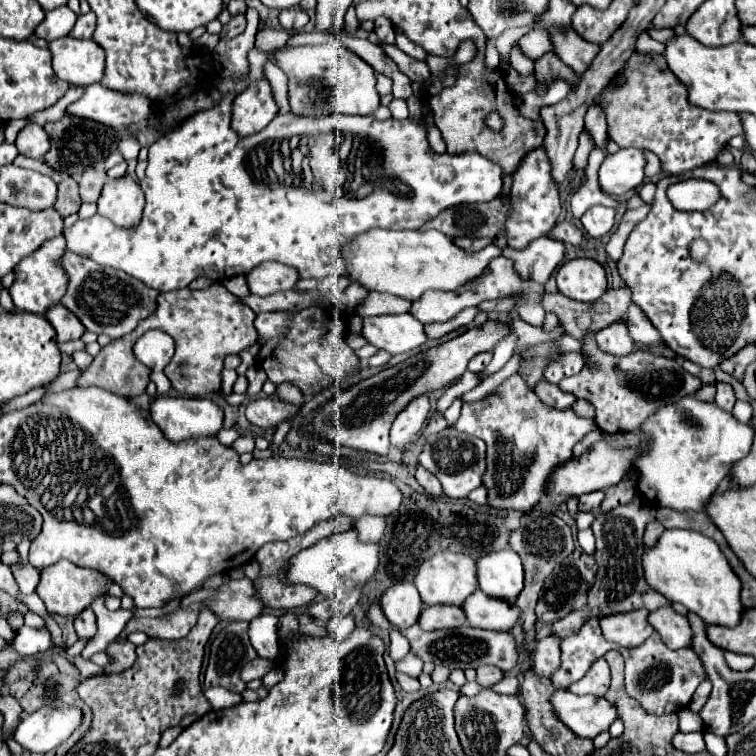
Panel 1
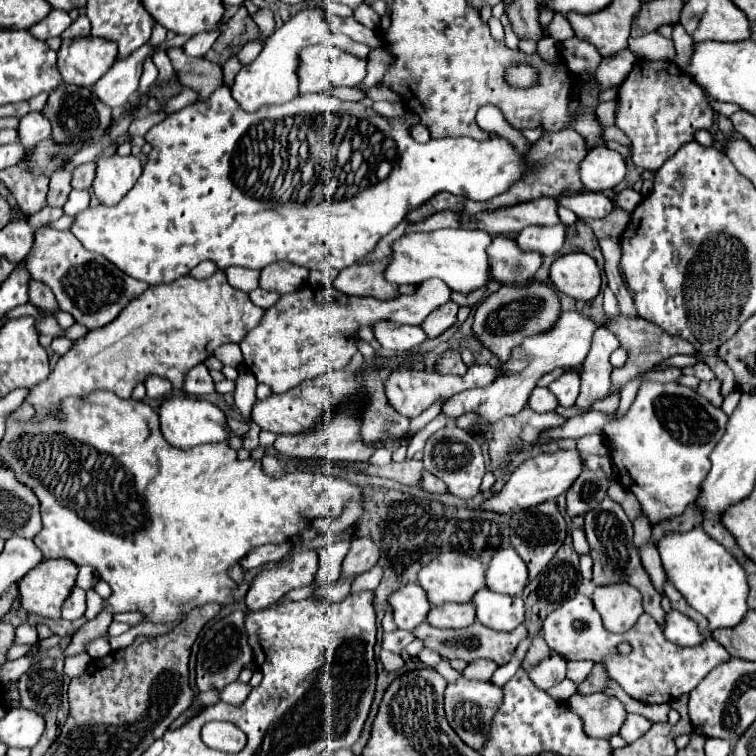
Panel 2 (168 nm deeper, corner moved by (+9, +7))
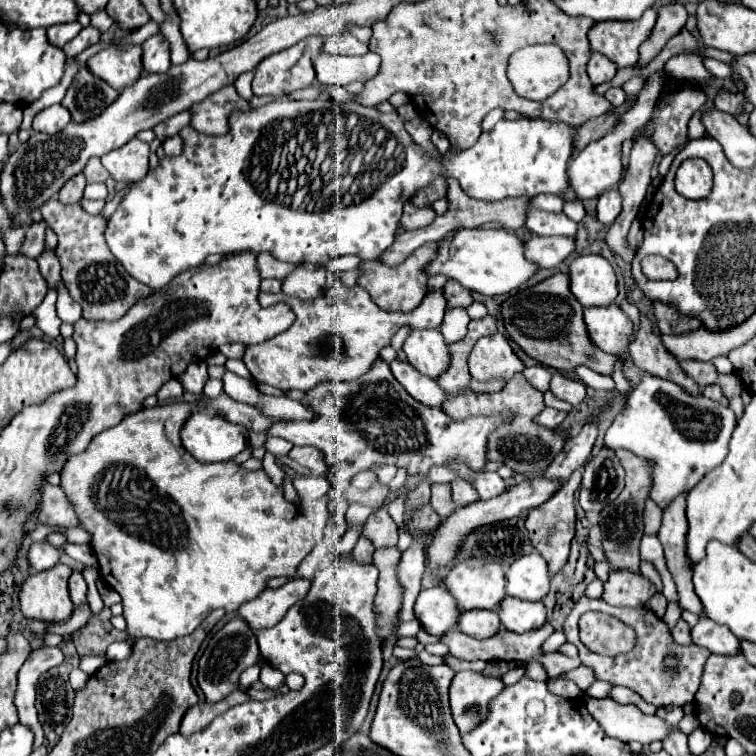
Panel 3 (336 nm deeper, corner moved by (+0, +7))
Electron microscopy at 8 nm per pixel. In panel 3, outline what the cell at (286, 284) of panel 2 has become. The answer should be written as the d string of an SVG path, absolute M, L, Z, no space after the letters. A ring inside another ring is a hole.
M300 265L282 281L282 291L298 299L314 299L326 289L326 267Z

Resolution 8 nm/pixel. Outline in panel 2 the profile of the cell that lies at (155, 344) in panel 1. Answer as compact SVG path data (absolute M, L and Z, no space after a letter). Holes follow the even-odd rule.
M155 375L151 379L147 379L145 387L147 387L147 397L151 397L151 399L163 399L173 393L173 385L167 379L155 377Z

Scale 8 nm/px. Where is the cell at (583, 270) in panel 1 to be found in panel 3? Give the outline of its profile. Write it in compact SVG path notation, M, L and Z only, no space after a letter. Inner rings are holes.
M582 255L570 263L570 291L584 307L612 305L618 289L612 265L600 255Z

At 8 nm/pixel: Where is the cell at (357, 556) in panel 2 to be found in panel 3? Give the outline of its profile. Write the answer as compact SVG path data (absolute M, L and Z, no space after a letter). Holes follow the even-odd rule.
M376 509L366 525L362 535L376 547L394 547L398 541L398 525L392 521L392 517L388 515L386 509Z

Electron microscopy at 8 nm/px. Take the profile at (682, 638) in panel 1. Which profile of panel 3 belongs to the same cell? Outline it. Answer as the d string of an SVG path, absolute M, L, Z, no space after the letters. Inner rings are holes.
M706 615L698 619L698 623L690 631L692 643L710 649L718 655L734 655L740 653L740 641L728 631L728 627L720 627L718 623L712 623Z

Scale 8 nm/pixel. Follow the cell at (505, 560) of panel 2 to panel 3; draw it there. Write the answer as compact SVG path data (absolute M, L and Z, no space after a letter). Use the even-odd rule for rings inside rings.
M538 553L522 555L506 571L506 595L540 601L550 589L550 573L546 561Z

